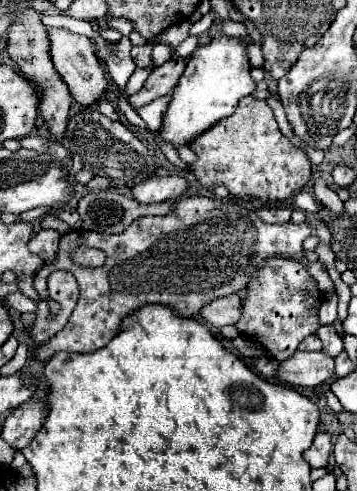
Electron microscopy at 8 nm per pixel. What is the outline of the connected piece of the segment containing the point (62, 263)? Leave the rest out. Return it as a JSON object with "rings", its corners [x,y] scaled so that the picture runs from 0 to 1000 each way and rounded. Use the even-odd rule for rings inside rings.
{"rings":[[[569,399],[507,403],[485,432],[468,440],[401,440],[384,444],[339,477],[277,477],[277,473],[188,473],[171,481],[160,521],[148,538],[120,538],[92,566],[98,591],[132,591],[132,562],[154,550],[204,554],[221,578],[221,611],[188,656],[143,692],[104,705],[98,725],[132,737],[154,717],[266,717],[289,709],[339,668],[350,640],[417,619],[473,619],[501,644],[552,648],[569,619],[585,611],[664,599],[692,587],[697,562],[742,538],[754,521],[810,521],[843,530],[860,542],[866,562],[888,574],[894,591],[933,595],[933,574],[916,550],[866,534],[849,517],[849,493],[871,477],[871,464],[849,456],[804,456],[804,501],[782,497],[770,473],[793,456],[748,456],[720,432],[636,407]],[[221,501],[277,505],[300,517],[300,530],[277,546],[249,546],[204,534],[199,517]],[[686,534],[692,542],[675,542]]]}

